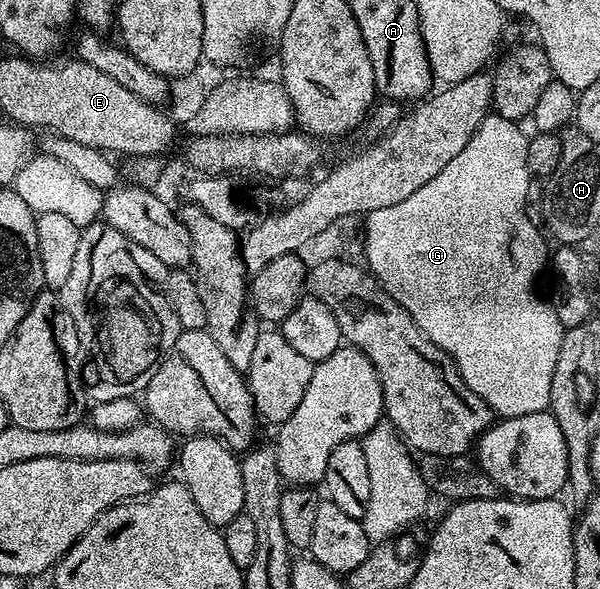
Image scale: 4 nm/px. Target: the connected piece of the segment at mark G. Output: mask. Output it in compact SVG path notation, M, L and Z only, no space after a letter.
M491 113L464 144L464 152L444 164L444 172L432 176L408 200L400 200L392 208L376 208L364 218L369 273L454 361L464 384L503 419L540 413L549 407L552 372L564 333L557 309L534 291L538 273L548 265L548 242L526 211L532 175L526 163L528 134L522 128Z

